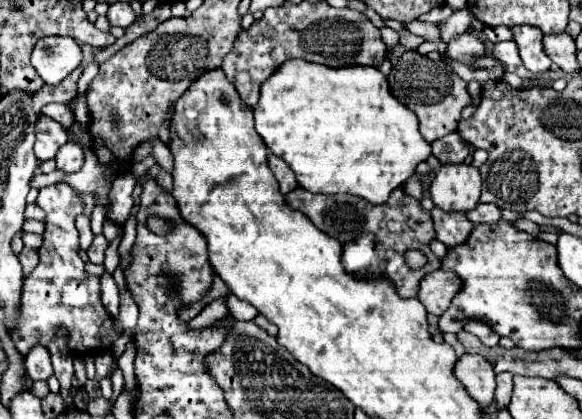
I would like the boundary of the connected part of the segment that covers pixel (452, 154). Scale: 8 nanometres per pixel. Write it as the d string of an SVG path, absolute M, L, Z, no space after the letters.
M451 132L435 140L431 146L433 146L433 156L437 156L441 164L457 164L469 156L469 144L457 132Z

